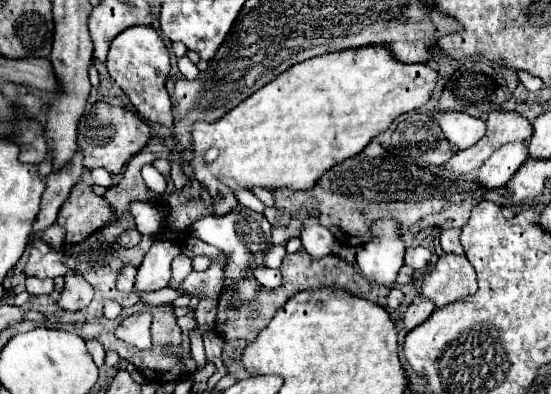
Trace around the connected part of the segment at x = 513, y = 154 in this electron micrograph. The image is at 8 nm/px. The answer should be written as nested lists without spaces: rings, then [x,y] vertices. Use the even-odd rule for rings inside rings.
[[[507,143],[485,161],[475,179],[485,189],[503,187],[503,183],[507,183],[527,159],[527,143]]]

